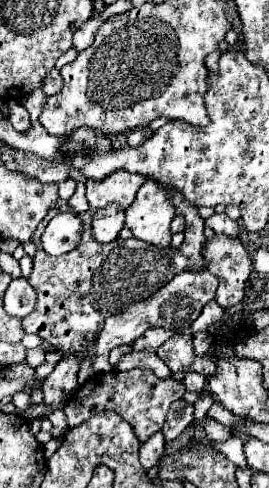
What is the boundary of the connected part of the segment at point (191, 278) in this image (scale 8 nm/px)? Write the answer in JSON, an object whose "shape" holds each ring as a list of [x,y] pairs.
{"shape":[[[199,271],[199,273],[181,273],[175,275],[173,281],[169,281],[161,291],[157,291],[157,295],[151,295],[149,299],[143,299],[139,303],[133,303],[127,311],[111,315],[105,321],[105,327],[101,329],[99,337],[95,339],[95,343],[91,347],[87,347],[83,353],[85,357],[91,357],[91,351],[95,351],[96,373],[106,373],[113,370],[113,366],[109,363],[109,351],[115,345],[133,345],[135,339],[139,339],[147,329],[151,327],[163,327],[163,329],[179,329],[179,327],[187,327],[191,325],[203,311],[203,307],[215,297],[217,291],[217,279],[213,273],[209,271]]]}

